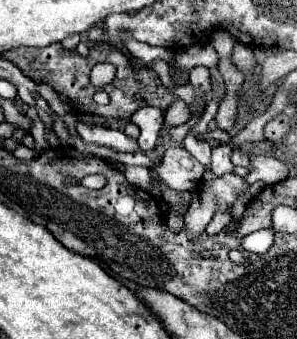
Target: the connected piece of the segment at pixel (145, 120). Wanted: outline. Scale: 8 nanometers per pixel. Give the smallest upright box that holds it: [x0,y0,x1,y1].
[131,107,164,151]

